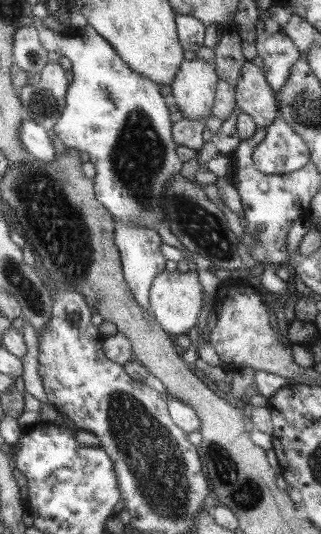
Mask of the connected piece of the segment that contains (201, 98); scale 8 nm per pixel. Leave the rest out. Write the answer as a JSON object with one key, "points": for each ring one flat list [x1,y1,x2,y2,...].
{"points":[[198,58,185,60,171,83,174,109,188,119,207,118,214,108,218,83,217,66]]}

